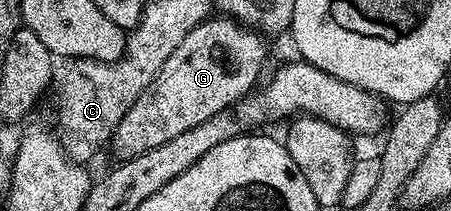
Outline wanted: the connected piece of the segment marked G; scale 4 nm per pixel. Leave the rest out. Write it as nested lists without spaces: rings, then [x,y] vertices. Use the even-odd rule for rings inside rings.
[[[214,19],[203,20],[187,34],[184,42],[172,50],[160,74],[152,78],[140,98],[132,102],[128,114],[120,118],[112,141],[112,148],[119,152],[119,157],[139,156],[156,146],[164,146],[164,142],[176,138],[176,134],[184,134],[184,130],[208,122],[212,114],[233,108],[242,97],[255,91],[266,60],[267,41],[236,20]]]

